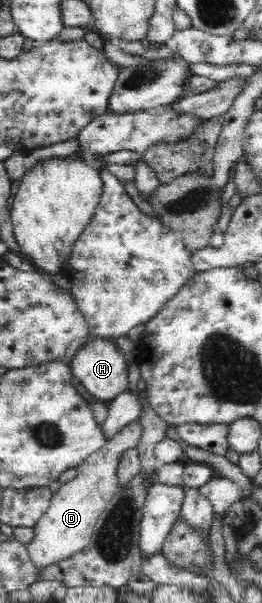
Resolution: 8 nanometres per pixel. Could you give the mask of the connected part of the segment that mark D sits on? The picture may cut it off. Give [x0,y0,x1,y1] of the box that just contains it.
[24,419,143,570]

